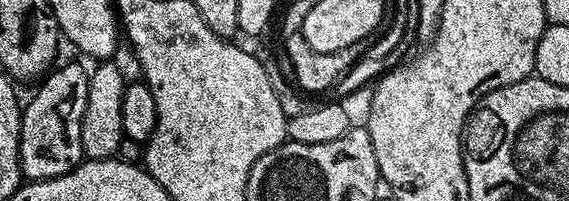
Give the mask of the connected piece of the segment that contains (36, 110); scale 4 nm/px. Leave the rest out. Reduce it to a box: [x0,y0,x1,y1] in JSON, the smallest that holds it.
[18,62,90,182]

